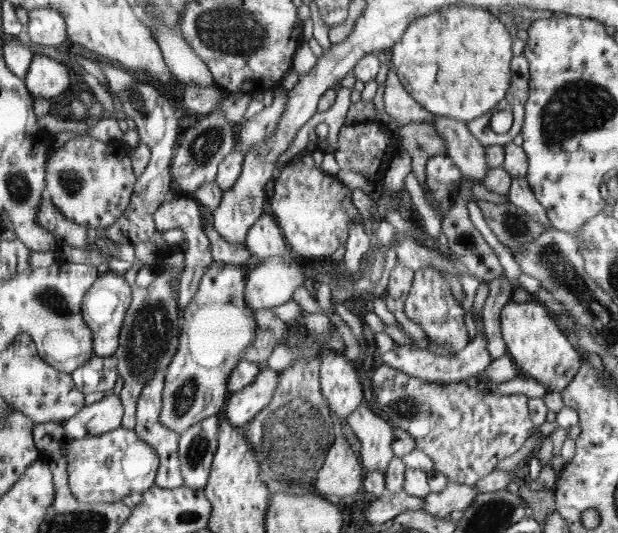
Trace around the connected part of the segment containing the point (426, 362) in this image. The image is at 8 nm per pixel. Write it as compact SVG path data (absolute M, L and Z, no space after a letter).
M474 310L472 312L477 324L476 337L473 339L473 342L469 342L463 350L459 350L455 356L445 357L436 355L427 350L427 348L413 348L412 345L407 346L407 344L403 344L396 346L392 351L382 354L384 364L404 371L405 374L414 375L430 381L431 383L459 383L463 382L464 379L466 380L466 378L474 380L474 376L483 371L483 369L486 369L492 360L487 350L485 334L483 334L484 323L478 320L478 316Z

